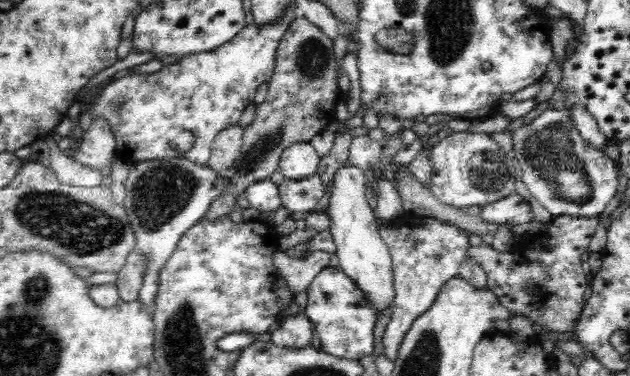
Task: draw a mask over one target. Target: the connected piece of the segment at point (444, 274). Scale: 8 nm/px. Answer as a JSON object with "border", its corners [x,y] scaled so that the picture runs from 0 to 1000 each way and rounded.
{"border":[[[651,564],[598,596],[597,606],[611,641],[624,697],[629,795],[610,886],[610,939],[616,955],[624,957],[651,864],[684,816],[710,747],[727,734],[729,710],[741,684],[746,657],[743,636],[749,620],[690,577],[660,577]]]}

